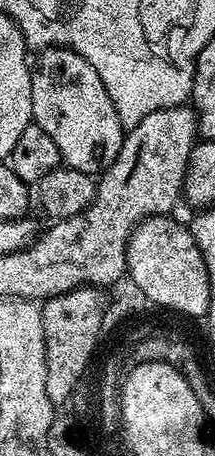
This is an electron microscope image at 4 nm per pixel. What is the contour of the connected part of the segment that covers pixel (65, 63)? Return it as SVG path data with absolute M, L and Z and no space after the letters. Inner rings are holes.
M60 46L46 48L40 56L41 65L36 65L31 86L32 123L55 138L64 167L90 174L104 172L119 154L123 129L95 66L73 49Z

